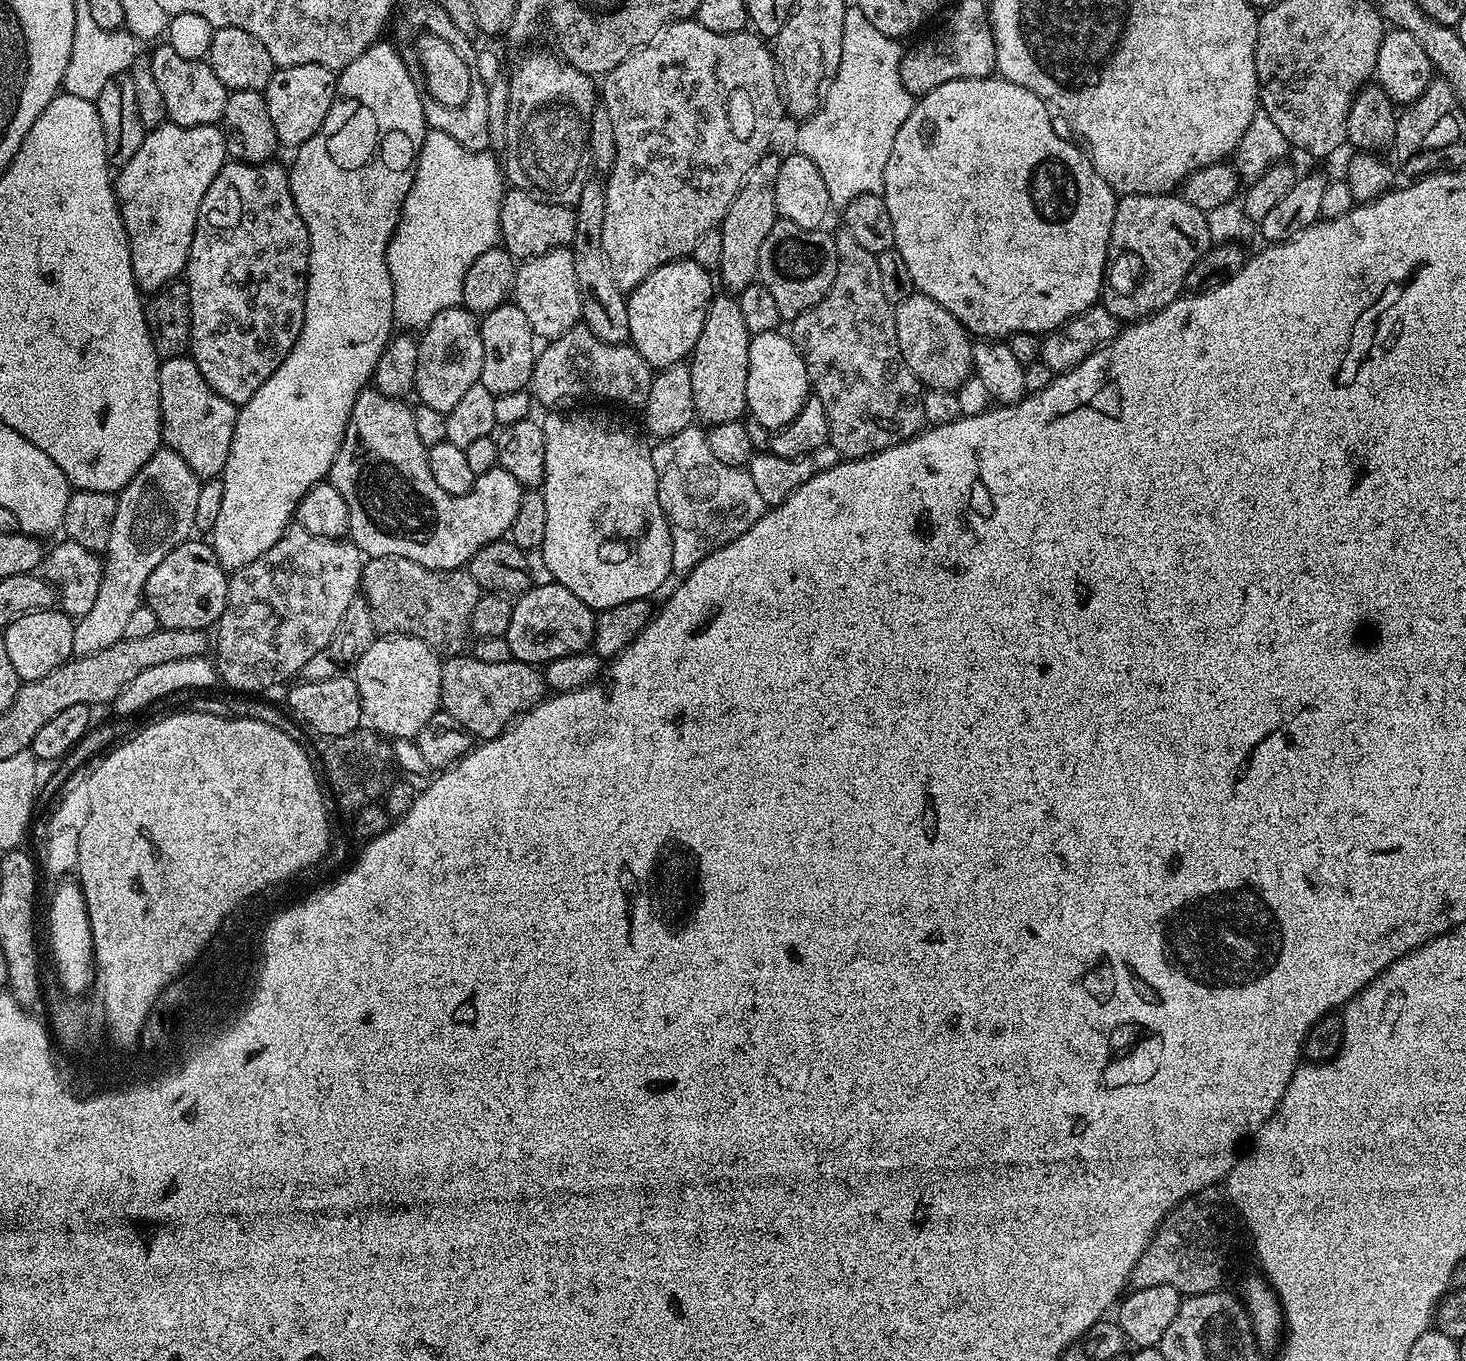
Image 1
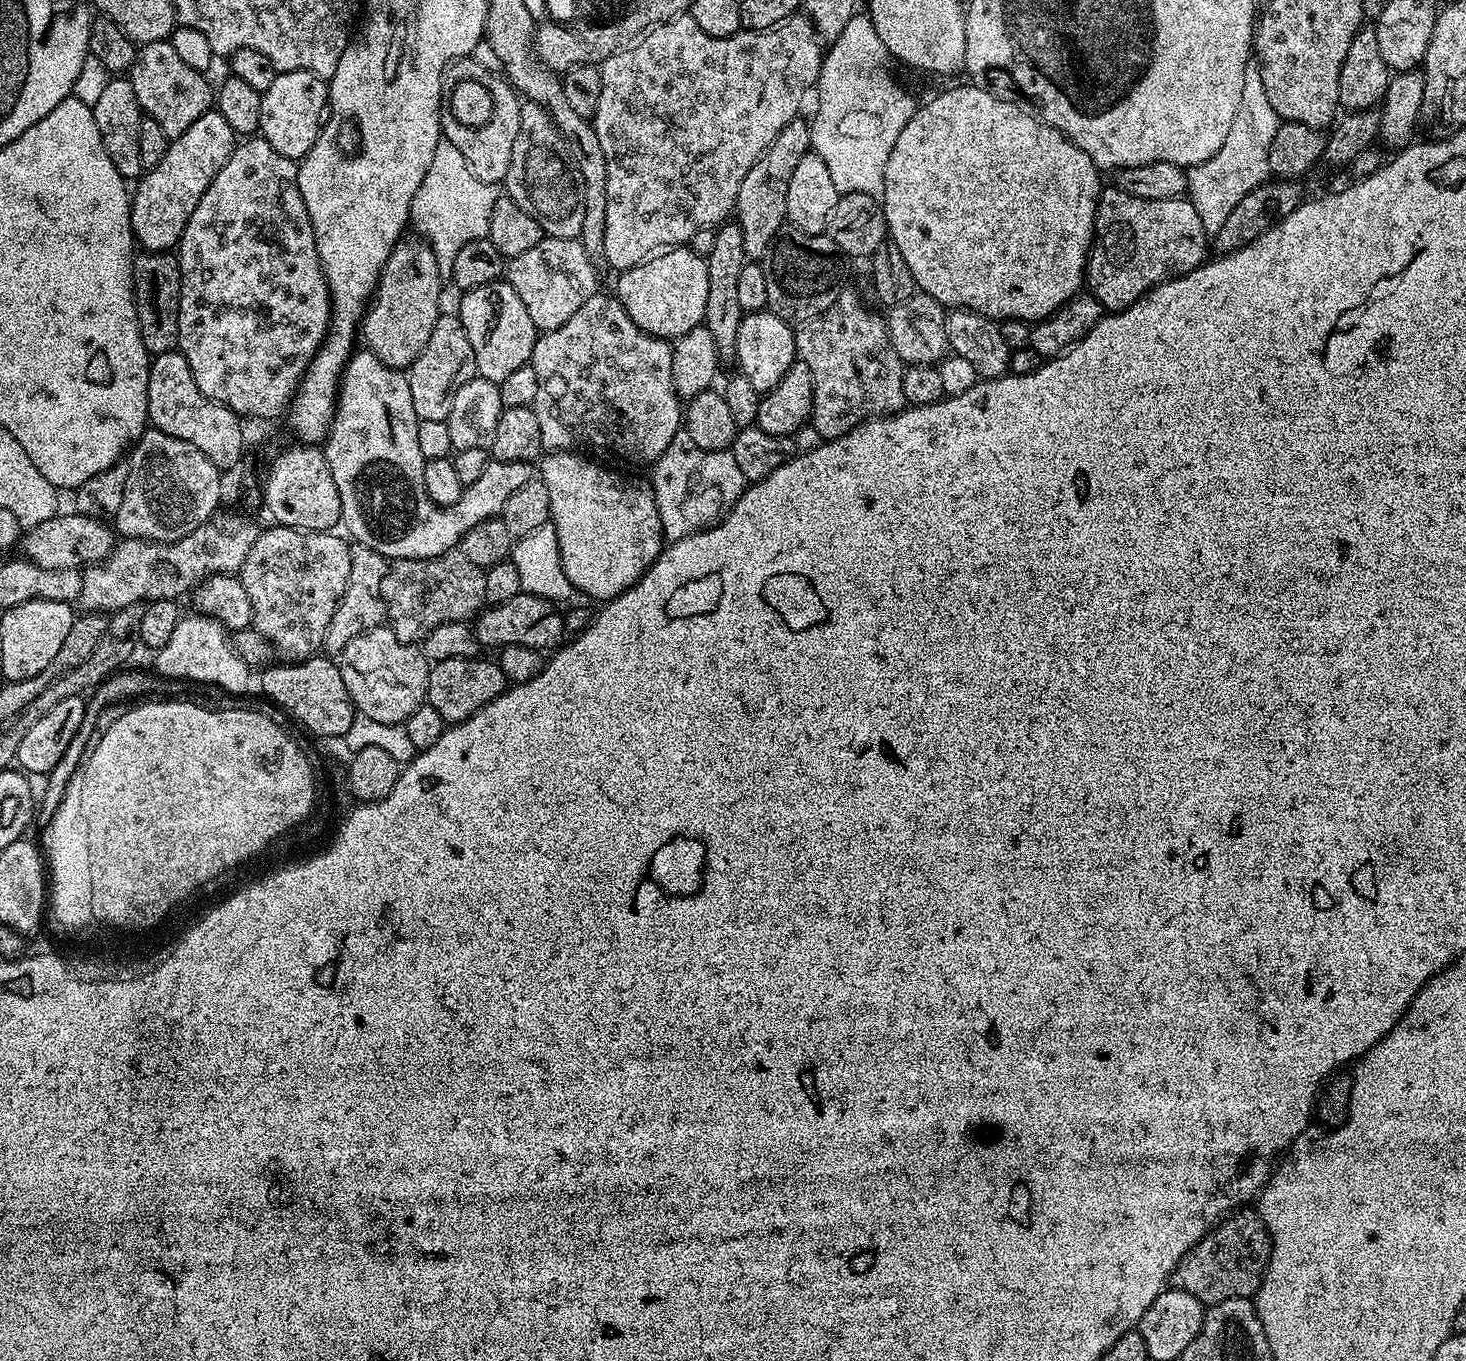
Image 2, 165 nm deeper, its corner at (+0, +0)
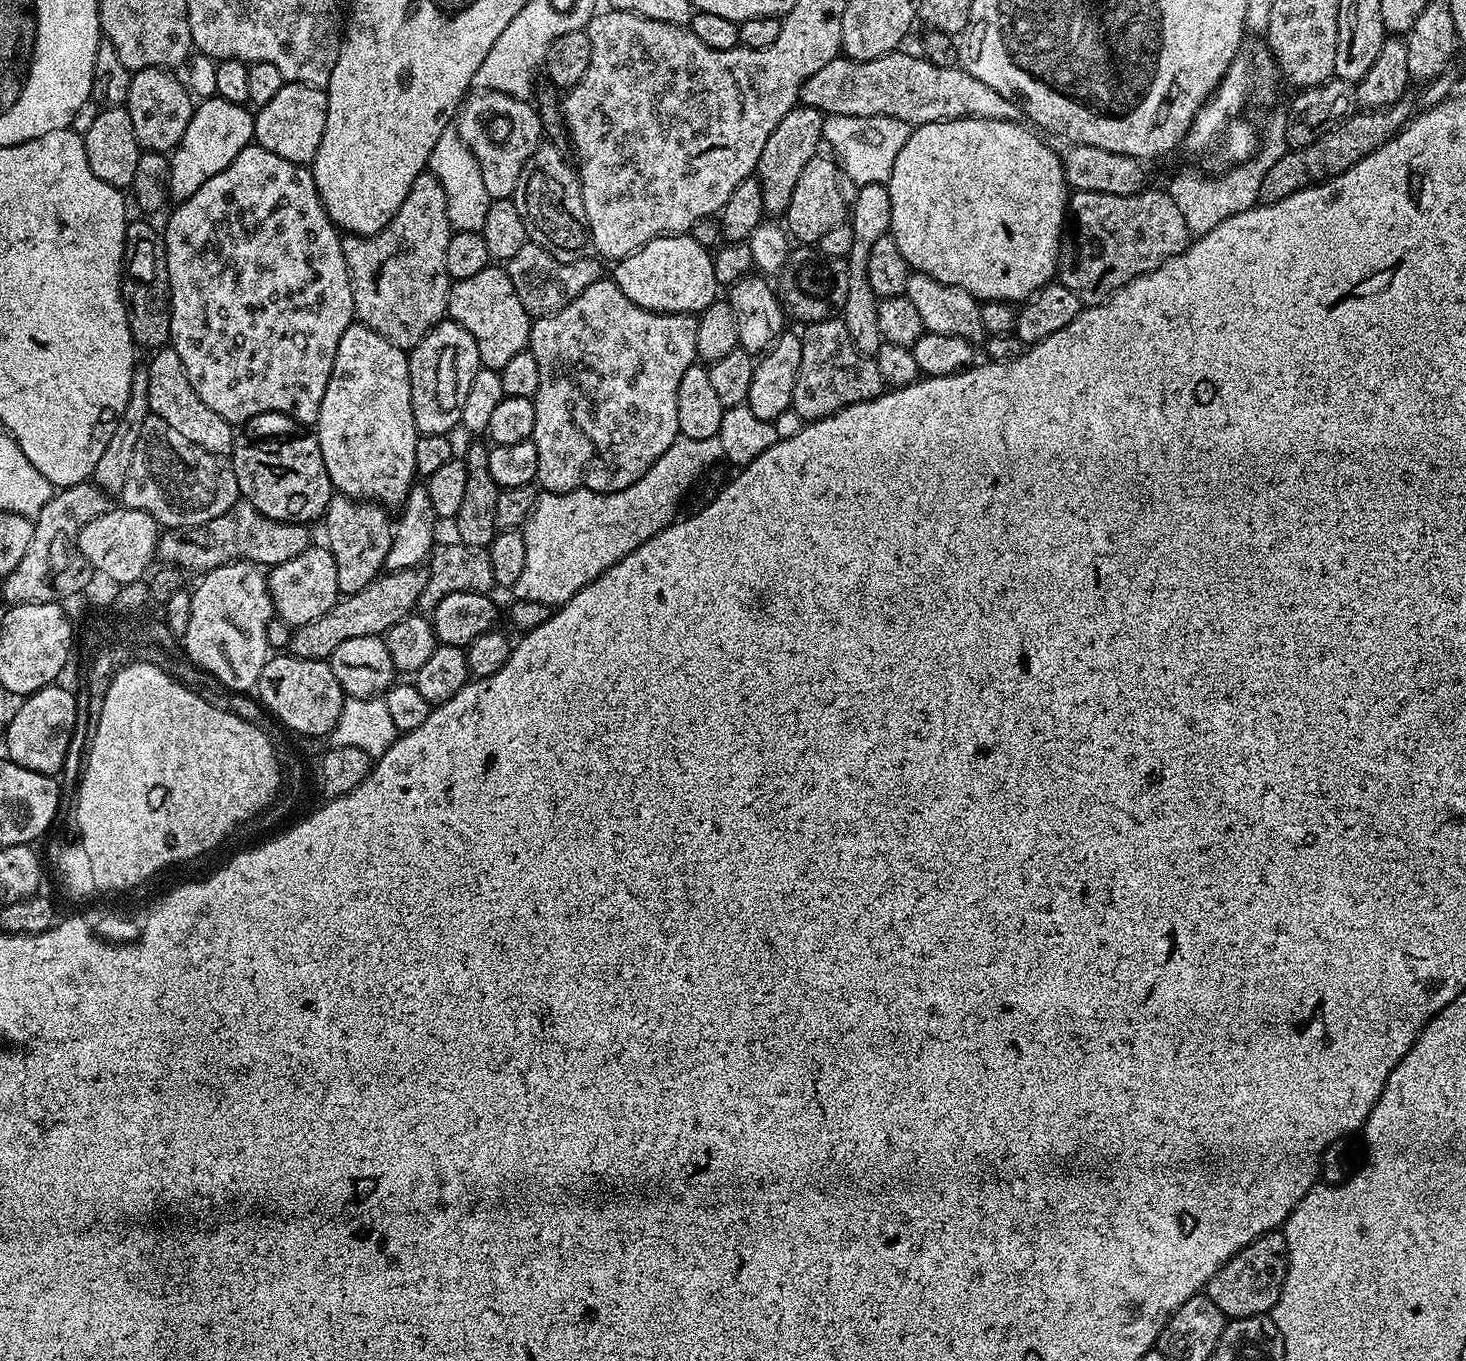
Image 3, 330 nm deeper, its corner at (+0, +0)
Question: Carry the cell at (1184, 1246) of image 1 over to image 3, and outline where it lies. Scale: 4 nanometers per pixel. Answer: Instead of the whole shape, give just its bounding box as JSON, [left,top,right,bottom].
[1206,1231,1288,1320]

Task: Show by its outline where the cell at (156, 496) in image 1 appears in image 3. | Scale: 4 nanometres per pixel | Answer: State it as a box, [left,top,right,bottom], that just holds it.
[119,414,241,529]

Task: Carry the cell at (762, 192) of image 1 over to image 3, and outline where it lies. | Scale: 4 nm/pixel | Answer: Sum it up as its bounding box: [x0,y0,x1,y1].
[755,106,825,202]

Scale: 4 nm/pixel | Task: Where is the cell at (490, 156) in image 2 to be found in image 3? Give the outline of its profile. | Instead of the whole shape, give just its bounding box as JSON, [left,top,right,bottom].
[454,90,546,201]

